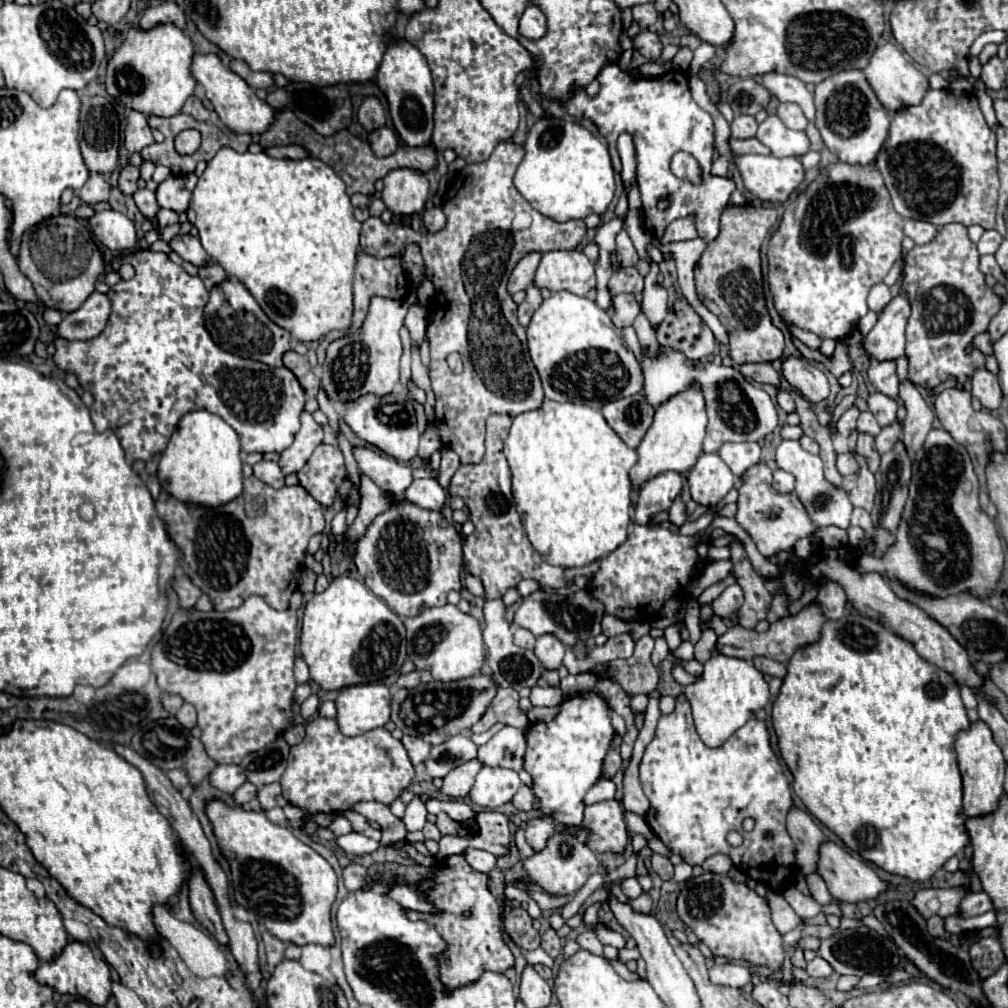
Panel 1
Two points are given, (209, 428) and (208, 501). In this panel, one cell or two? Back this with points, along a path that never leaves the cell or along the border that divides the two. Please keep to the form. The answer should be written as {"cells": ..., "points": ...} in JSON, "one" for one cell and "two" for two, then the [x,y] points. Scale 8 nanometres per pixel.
{"cells":"one","points":[[214,465]]}

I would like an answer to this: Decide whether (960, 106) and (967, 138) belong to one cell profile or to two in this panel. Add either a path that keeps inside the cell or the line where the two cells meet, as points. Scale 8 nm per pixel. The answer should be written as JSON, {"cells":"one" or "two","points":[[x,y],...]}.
{"cells":"one","points":[[961,122]]}

